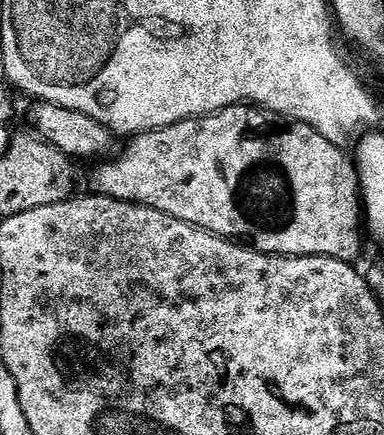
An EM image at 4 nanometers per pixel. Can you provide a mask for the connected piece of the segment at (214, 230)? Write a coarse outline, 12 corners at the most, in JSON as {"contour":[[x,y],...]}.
{"contour":[[247,107],[136,136],[96,194],[358,262],[357,167]]}

